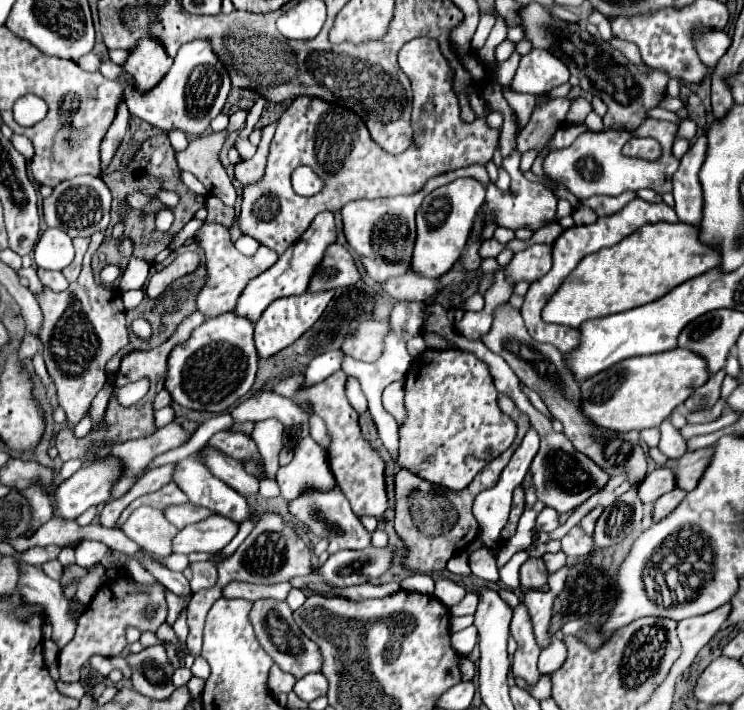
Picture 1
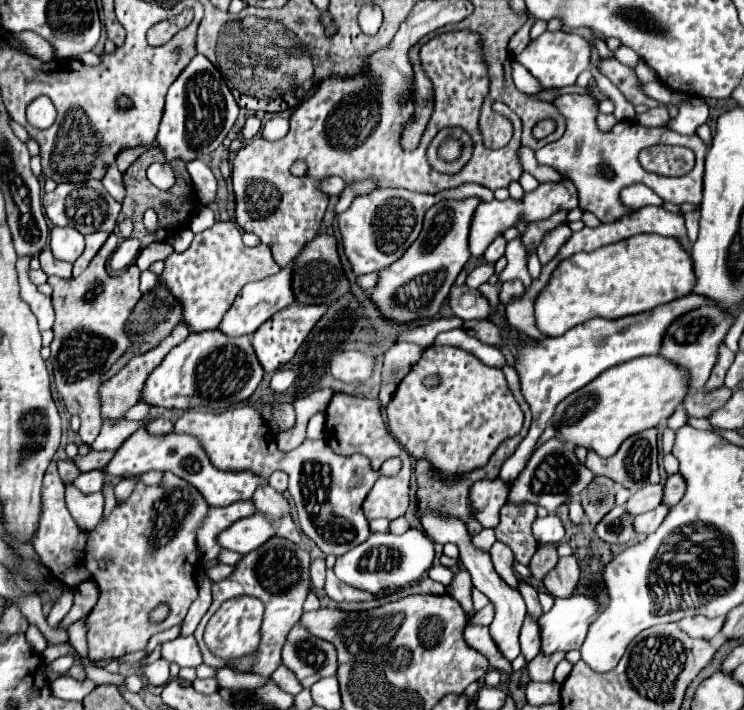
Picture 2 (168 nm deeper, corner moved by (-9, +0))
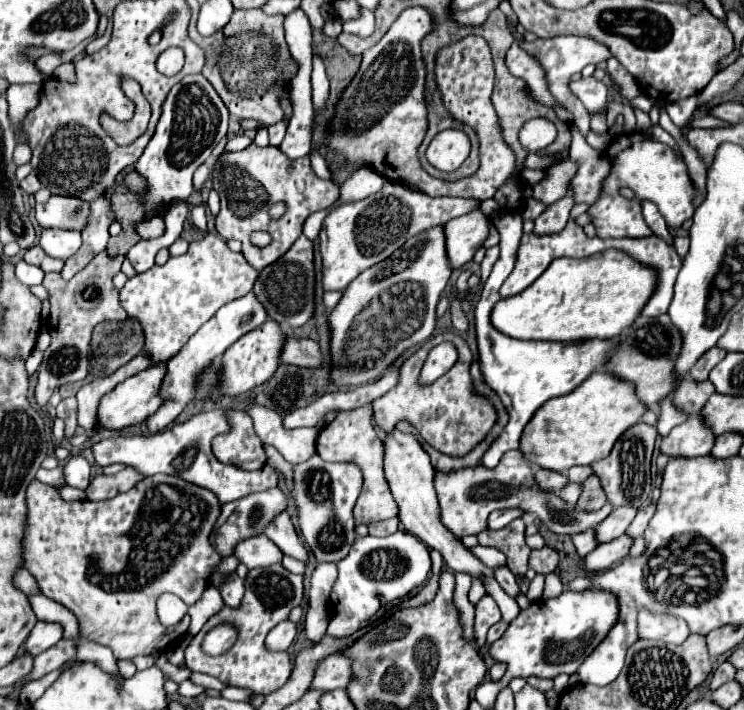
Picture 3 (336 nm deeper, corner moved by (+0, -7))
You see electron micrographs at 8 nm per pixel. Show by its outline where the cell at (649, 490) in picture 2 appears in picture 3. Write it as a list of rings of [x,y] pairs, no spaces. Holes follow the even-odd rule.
[[[615,507],[611,515],[595,527],[595,541],[597,543],[609,543],[625,533],[633,517],[637,515],[635,507]]]

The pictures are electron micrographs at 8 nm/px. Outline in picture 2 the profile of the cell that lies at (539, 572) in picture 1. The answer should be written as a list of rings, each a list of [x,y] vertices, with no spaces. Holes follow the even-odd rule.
[[[542,548],[542,550],[538,550],[538,552],[532,556],[530,564],[528,564],[530,576],[536,578],[536,580],[542,580],[542,578],[548,574],[548,570],[554,568],[556,562],[558,562],[556,548]]]

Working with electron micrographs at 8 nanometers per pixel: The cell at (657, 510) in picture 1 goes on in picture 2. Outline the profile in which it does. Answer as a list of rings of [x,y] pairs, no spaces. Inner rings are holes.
[[[660,504],[660,506],[654,508],[654,510],[648,510],[648,512],[644,512],[644,514],[638,514],[638,516],[634,518],[634,528],[636,528],[636,532],[642,532],[642,534],[654,532],[654,530],[662,524],[662,520],[666,518],[668,512],[670,512],[670,506],[668,506],[668,504]]]

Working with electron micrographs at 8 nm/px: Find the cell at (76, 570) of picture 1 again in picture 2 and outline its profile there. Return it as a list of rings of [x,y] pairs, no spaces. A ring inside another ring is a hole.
[[[30,624],[30,626],[28,626],[28,630],[26,630],[26,638],[28,638],[30,646],[34,646],[34,648],[36,648],[36,652],[38,652],[38,654],[42,654],[42,652],[46,650],[46,646],[48,646],[48,642],[46,642],[44,634],[42,634],[42,632],[38,630],[38,626],[34,626],[34,624]]]

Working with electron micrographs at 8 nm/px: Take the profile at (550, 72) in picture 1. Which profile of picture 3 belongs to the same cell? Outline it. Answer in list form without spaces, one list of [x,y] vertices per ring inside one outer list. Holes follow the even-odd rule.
[[[577,35],[553,37],[553,39],[537,39],[535,43],[523,41],[523,43],[519,43],[519,45],[521,45],[525,51],[533,53],[533,55],[541,61],[541,65],[543,65],[545,71],[547,71],[547,79],[549,79],[549,89],[551,89],[551,93],[573,113],[575,127],[581,131],[583,137],[587,137],[587,133],[589,133],[589,113],[587,113],[587,109],[583,107],[583,103],[579,103],[579,99],[569,91],[567,83],[569,83],[569,79],[571,79],[573,73],[581,71],[581,69],[587,67],[587,65],[599,65],[599,63],[611,59],[613,53],[611,53],[603,43],[599,43],[599,41],[591,39],[591,37],[577,37]]]

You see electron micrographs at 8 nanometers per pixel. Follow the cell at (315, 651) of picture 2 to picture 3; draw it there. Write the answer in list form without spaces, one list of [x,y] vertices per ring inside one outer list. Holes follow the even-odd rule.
[[[331,655],[319,663],[311,689],[347,689],[351,675],[353,659],[347,655]]]

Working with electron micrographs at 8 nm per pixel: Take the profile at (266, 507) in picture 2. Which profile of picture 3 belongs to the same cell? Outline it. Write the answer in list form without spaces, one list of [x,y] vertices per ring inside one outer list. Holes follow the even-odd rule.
[[[287,513],[279,515],[279,519],[275,519],[275,523],[271,523],[271,527],[267,527],[265,535],[275,541],[277,547],[281,547],[281,551],[297,561],[301,561],[303,565],[307,565],[309,559],[309,549],[305,547],[305,543],[299,539],[291,519]]]

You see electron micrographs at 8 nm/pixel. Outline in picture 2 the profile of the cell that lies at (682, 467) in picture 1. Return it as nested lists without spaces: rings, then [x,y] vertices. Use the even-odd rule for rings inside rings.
[[[680,472],[670,474],[666,484],[664,484],[664,488],[666,488],[666,492],[664,492],[664,500],[662,502],[668,502],[668,504],[674,506],[674,504],[678,504],[682,500],[682,496],[686,492],[686,480],[684,480],[684,476]]]

